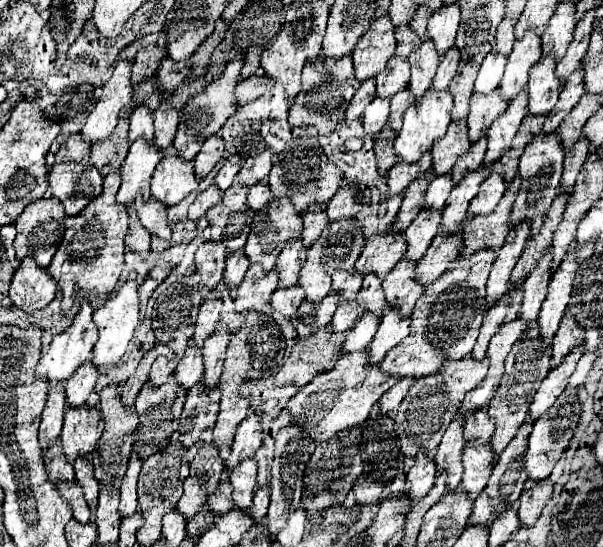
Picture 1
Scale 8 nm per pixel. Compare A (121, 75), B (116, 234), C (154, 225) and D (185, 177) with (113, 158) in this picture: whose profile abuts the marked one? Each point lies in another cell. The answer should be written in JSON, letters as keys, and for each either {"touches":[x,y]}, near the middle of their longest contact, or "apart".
{"A":{"touches":[108,135]},"B":{"touches":[110,173]},"C":"apart","D":"apart"}

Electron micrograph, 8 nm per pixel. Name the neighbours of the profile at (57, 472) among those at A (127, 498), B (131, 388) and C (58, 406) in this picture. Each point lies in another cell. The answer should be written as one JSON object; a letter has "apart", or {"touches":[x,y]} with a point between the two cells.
{"A":"apart","B":"apart","C":{"touches":[50,445]}}

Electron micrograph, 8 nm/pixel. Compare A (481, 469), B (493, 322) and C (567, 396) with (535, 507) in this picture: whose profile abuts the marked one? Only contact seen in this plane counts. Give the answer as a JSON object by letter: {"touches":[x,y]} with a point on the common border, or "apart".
{"A":"apart","B":"apart","C":{"touches":[536,482]}}

